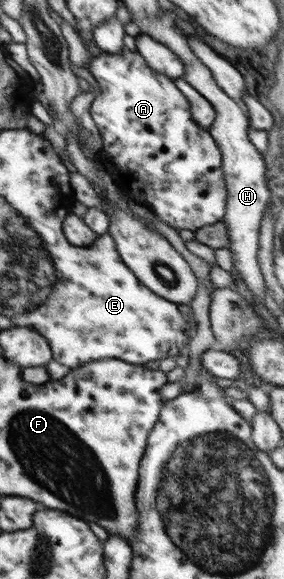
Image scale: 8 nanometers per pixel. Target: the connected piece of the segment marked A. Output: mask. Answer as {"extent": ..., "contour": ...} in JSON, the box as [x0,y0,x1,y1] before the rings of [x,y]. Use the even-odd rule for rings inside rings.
{"extent":[88,46,227,233],"contour":[[[125,46],[119,53],[103,52],[101,55],[97,55],[97,57],[92,57],[88,69],[100,86],[100,93],[96,95],[93,103],[91,103],[89,111],[103,140],[101,153],[109,155],[109,157],[119,165],[122,176],[118,184],[124,197],[131,203],[136,200],[143,202],[145,205],[149,206],[155,216],[176,231],[185,229],[195,233],[197,229],[205,227],[205,225],[212,225],[213,223],[222,221],[225,215],[225,208],[227,207],[227,187],[225,187],[225,177],[223,177],[223,171],[221,169],[221,151],[219,151],[213,136],[193,120],[189,100],[183,95],[182,91],[179,91],[174,80],[151,69],[139,52],[132,52]]]}

